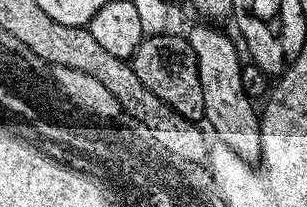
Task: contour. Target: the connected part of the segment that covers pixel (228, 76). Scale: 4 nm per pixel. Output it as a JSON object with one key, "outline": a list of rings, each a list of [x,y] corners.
{"outline":[[[214,26],[195,27],[191,31],[189,50],[196,54],[196,65],[200,73],[202,92],[205,97],[204,120],[206,126],[215,130],[215,139],[225,144],[237,157],[244,161],[258,160],[261,153],[261,137],[259,136],[260,112],[256,104],[241,89],[241,69],[243,63],[239,59],[240,48],[236,40],[223,31],[214,31]]]}

